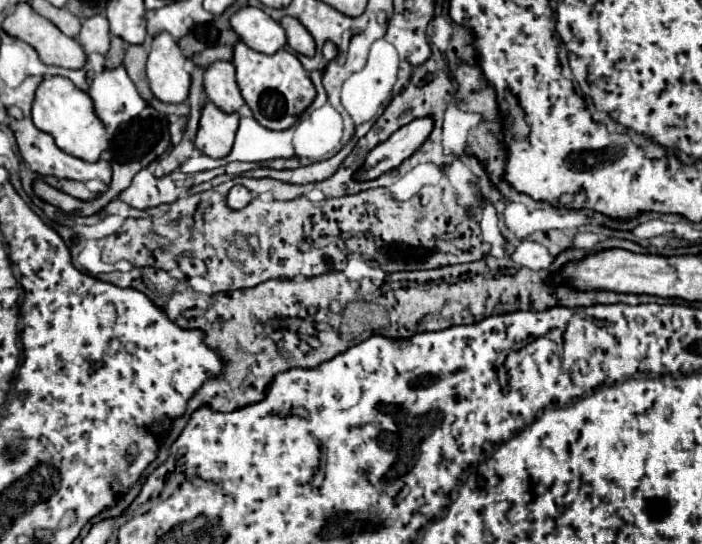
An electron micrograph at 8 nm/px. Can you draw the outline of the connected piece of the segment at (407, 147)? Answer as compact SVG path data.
M419 117L403 125L387 141L379 143L373 151L369 151L365 167L357 175L357 179L375 179L385 171L395 169L429 139L431 131L433 131L431 117Z

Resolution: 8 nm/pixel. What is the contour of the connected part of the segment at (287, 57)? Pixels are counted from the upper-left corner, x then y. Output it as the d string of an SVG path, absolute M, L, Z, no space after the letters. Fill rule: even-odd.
M239 41L235 45L233 65L237 69L237 85L241 89L245 103L253 111L253 117L267 129L283 131L293 127L299 121L301 113L315 99L315 87L309 79L309 73L303 69L301 61L285 49L279 49L273 55L265 55L253 51L243 41Z

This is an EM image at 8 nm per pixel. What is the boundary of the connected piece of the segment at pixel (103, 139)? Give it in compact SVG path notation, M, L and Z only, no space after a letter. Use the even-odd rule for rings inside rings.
M45 77L41 81L33 103L33 123L37 129L49 133L61 151L85 161L97 161L109 145L107 131L93 111L91 97L77 89L67 77Z

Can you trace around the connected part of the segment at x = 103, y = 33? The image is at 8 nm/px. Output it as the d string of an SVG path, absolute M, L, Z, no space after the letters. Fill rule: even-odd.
M93 15L89 19L83 19L83 27L81 27L81 33L77 35L77 41L87 55L89 53L103 53L105 55L109 51L109 41L111 41L107 17Z

